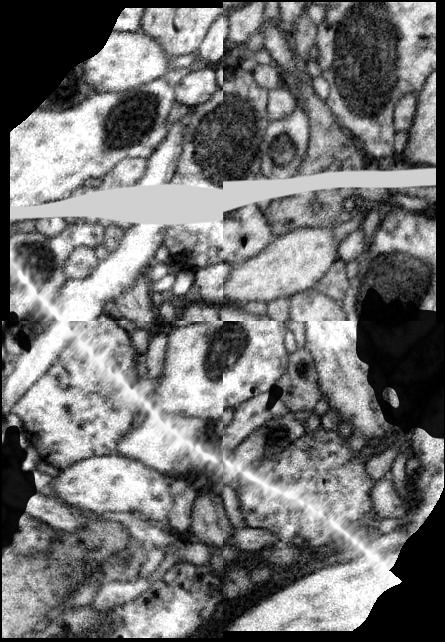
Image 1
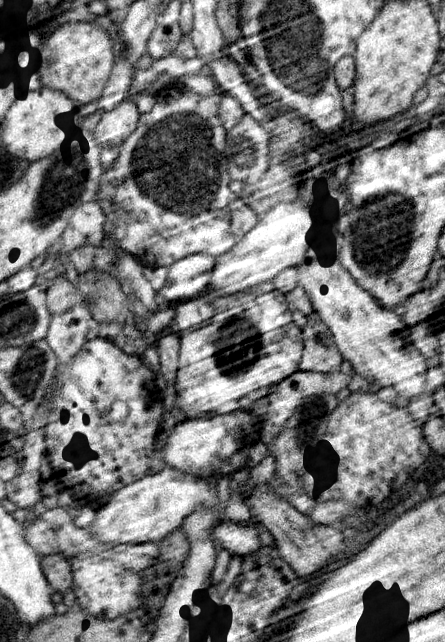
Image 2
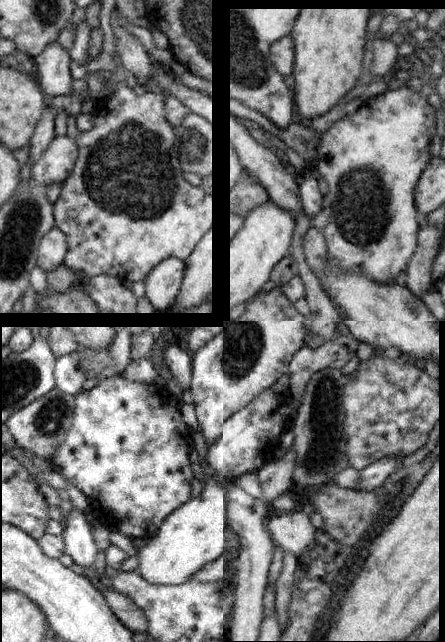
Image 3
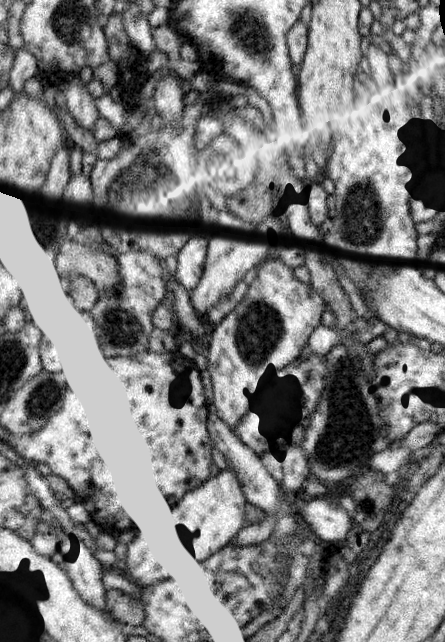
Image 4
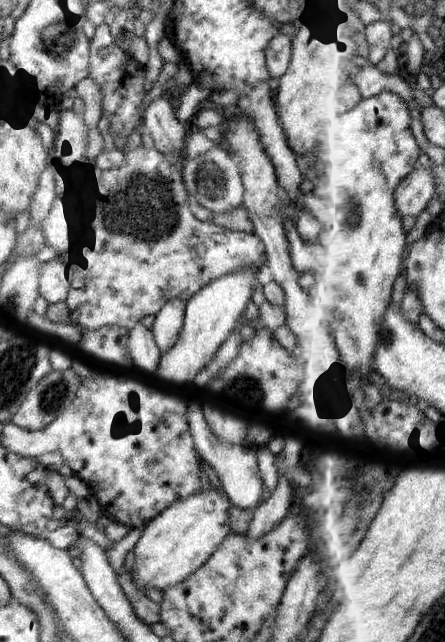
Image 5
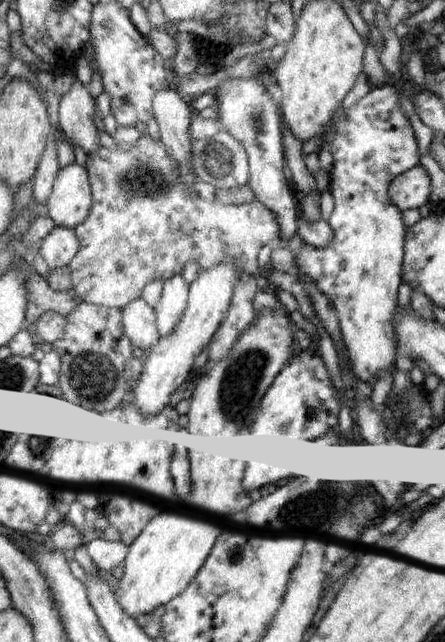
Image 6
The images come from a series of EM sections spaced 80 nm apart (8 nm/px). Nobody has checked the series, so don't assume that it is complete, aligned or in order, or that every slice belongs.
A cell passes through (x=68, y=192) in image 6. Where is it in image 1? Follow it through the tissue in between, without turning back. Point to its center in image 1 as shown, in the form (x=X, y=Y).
(x=194, y=89)

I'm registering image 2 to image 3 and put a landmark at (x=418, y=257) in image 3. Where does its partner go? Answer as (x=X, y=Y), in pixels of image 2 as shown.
(x=423, y=300)

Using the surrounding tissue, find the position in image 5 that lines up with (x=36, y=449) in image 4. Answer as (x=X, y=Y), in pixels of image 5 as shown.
(x=48, y=447)

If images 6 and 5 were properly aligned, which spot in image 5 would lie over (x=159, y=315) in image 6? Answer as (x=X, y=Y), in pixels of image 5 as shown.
(x=156, y=340)

